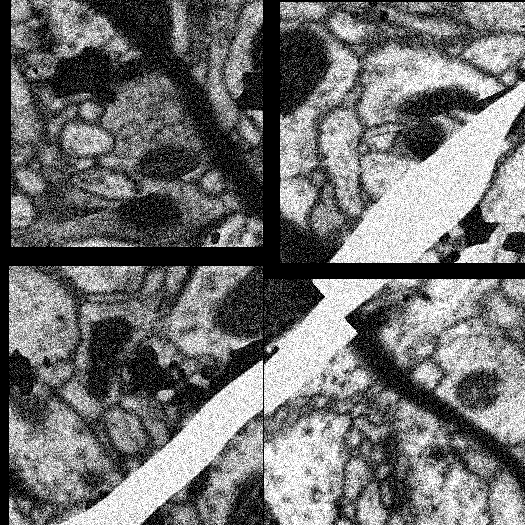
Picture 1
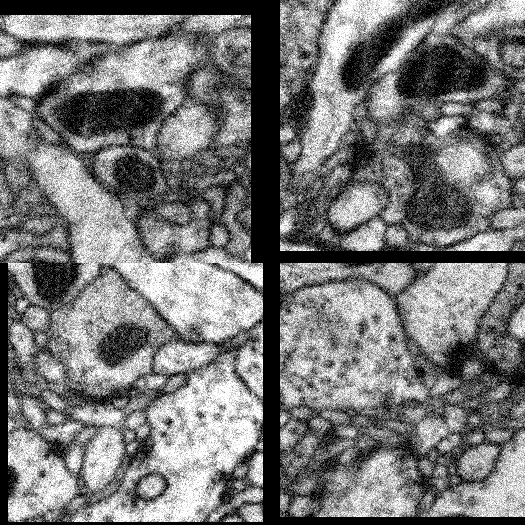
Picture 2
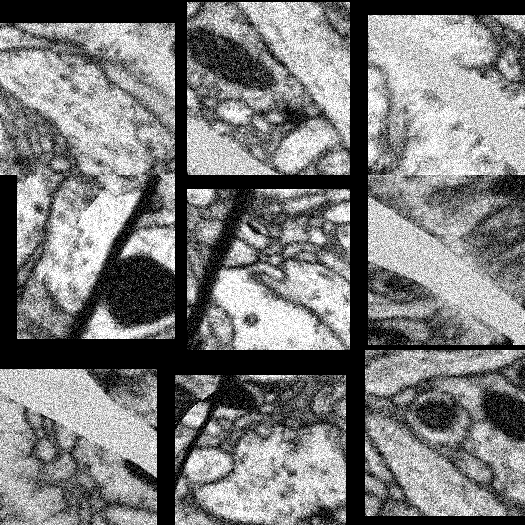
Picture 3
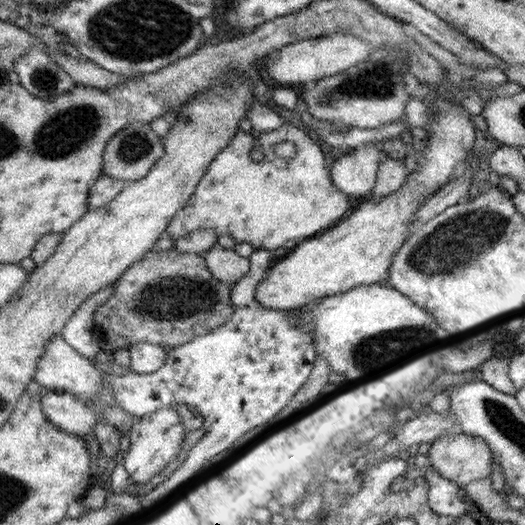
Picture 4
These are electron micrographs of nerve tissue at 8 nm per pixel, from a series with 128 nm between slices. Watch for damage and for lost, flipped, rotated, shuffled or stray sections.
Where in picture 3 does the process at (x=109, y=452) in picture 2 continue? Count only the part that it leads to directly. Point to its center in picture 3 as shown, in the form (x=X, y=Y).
(x=316, y=137)

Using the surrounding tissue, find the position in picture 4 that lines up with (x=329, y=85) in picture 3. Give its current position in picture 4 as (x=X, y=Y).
(x=55, y=308)

